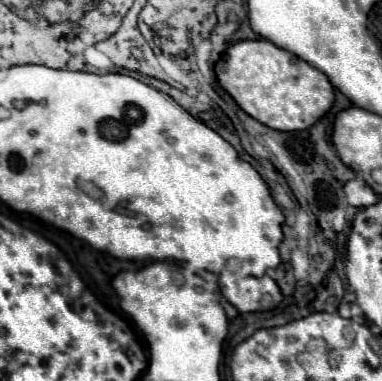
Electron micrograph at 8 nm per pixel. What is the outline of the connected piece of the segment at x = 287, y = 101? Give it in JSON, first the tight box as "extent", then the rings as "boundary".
{"extent":[215,39,335,131],"boundary":[[[267,39],[229,45],[215,65],[215,73],[221,87],[247,115],[277,131],[303,131],[311,127],[335,101],[333,87],[319,69]]]}

